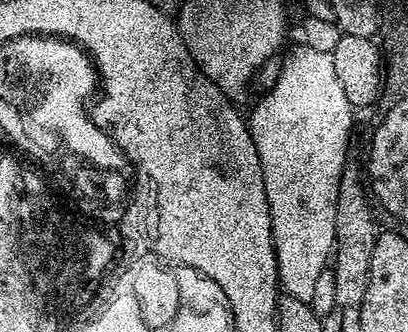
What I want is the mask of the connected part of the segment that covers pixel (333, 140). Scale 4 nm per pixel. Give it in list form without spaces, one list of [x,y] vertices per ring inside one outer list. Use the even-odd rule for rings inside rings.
[[[295,45],[283,58],[280,63],[278,78],[269,84],[270,92],[248,111],[248,126],[252,133],[252,141],[256,145],[256,153],[260,153],[260,169],[264,173],[264,193],[268,193],[268,209],[270,210],[270,220],[272,221],[272,237],[274,238],[274,252],[276,253],[276,263],[278,265],[278,281],[281,290],[285,294],[296,297],[305,303],[310,302],[312,293],[316,286],[316,280],[319,279],[320,273],[328,269],[332,256],[336,250],[334,238],[336,237],[336,197],[338,196],[338,186],[342,171],[346,168],[348,156],[346,150],[350,147],[350,130],[354,127],[354,115],[356,109],[348,101],[344,89],[340,86],[340,80],[336,77],[336,65],[328,53],[320,53],[317,49],[308,49],[301,45]]]

